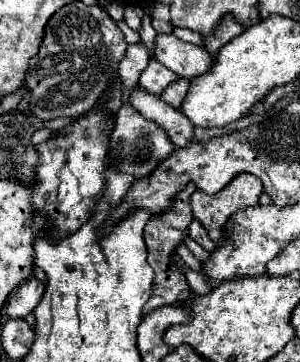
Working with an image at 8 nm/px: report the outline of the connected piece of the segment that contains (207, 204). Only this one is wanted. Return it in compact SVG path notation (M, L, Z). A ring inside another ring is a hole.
M238 174L228 186L216 194L206 194L196 190L190 196L190 206L194 218L202 222L208 236L214 242L222 242L224 222L240 208L256 206L262 194L262 180L254 174Z

